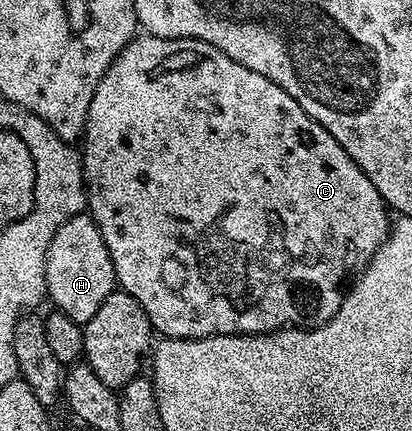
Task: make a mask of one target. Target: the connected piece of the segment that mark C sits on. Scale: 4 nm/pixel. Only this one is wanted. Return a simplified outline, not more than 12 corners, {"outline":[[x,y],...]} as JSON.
{"outline":[[134,36],[88,215],[154,333],[335,318],[389,237],[271,78]]}

